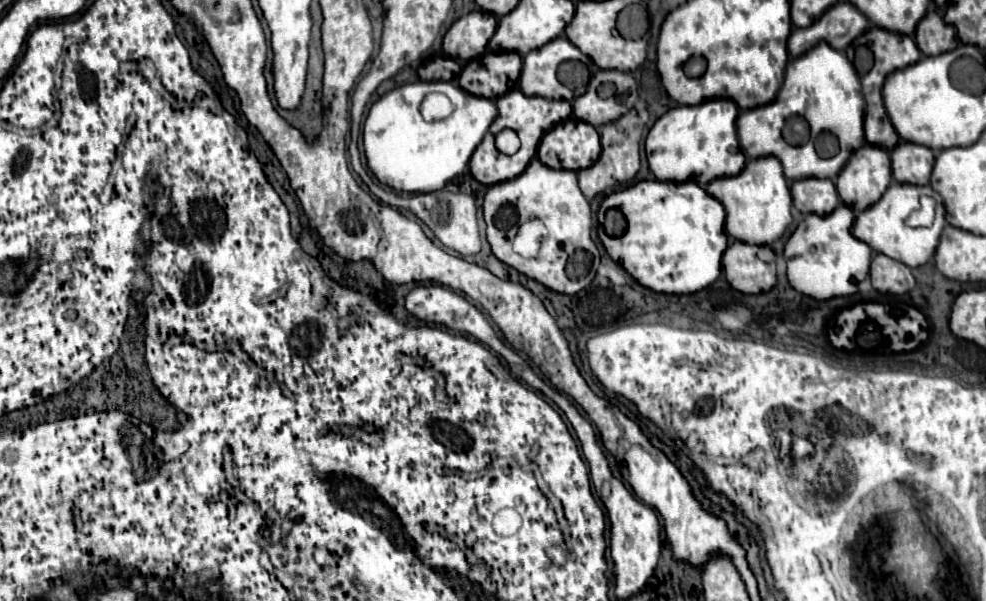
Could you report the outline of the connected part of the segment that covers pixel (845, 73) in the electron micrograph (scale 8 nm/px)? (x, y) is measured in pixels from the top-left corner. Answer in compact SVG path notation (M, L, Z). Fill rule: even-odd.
M821 41L819 45L815 45L815 49L811 49L811 53L795 57L787 63L785 81L773 103L739 113L737 119L739 143L747 157L755 159L755 157L775 155L781 161L783 173L789 181L805 179L811 177L811 167L813 167L811 161L817 159L817 155L811 153L815 151L813 139L821 131L831 131L839 139L841 153L853 153L855 149L865 145L864 107L859 75L853 63L843 52L835 51L831 49L831 45ZM793 113L801 113L801 117L805 117L811 123L811 141L801 147L791 147L781 137L783 123Z

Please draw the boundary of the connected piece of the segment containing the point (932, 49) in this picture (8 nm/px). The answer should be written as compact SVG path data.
M929 11L923 21L919 21L915 31L915 41L925 55L939 55L957 47L957 35L951 25L947 25L935 11Z

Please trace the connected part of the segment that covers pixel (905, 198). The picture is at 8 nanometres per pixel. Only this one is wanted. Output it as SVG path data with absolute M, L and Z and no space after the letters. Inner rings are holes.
M891 183L887 187L887 193L883 193L883 197L871 205L871 209L865 209L863 213L859 213L855 217L855 225L853 225L853 233L855 237L859 237L861 241L865 241L867 245L871 245L873 251L883 253L891 259L897 259L901 263L905 263L907 267L919 267L923 263L927 263L933 253L935 247L939 243L939 235L943 231L945 225L945 209L943 203L937 199L937 221L929 227L929 229L913 229L907 227L903 221L907 217L907 213L919 209L919 197L921 195L931 195L931 197L939 197L931 187L917 187L917 185L899 185L899 183Z

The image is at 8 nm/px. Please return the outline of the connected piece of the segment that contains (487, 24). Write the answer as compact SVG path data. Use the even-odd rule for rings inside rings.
M473 11L457 19L443 37L443 53L451 59L469 61L483 55L487 41L495 33L497 19L485 11Z

